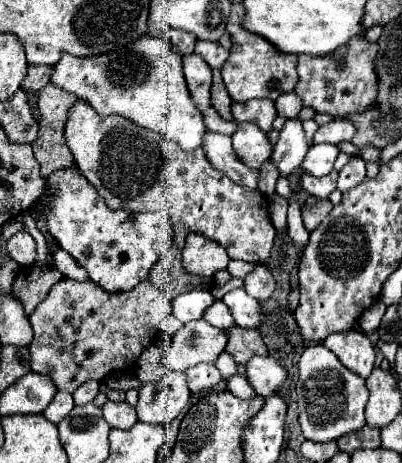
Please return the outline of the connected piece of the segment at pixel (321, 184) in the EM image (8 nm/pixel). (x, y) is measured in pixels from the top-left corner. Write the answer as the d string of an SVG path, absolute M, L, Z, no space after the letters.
M332 170L328 176L316 178L316 176L302 176L302 184L304 190L316 198L328 198L332 190L336 190L336 178L338 178L338 170Z

